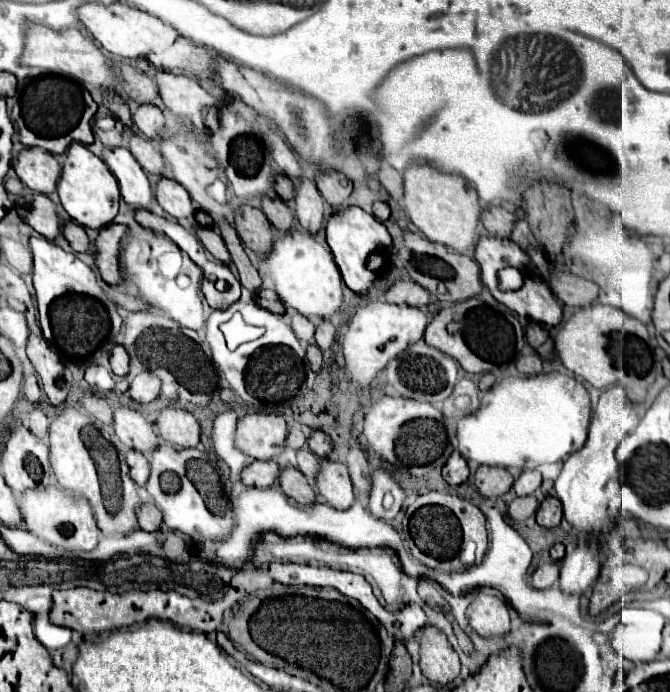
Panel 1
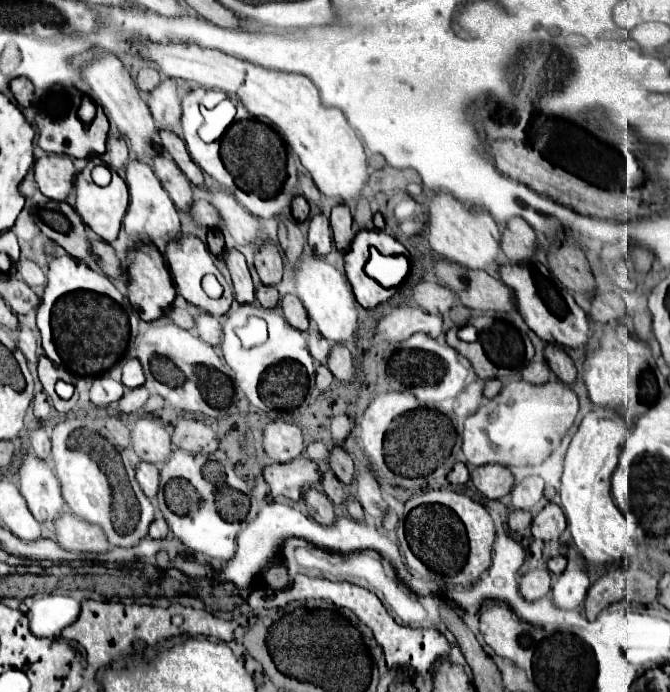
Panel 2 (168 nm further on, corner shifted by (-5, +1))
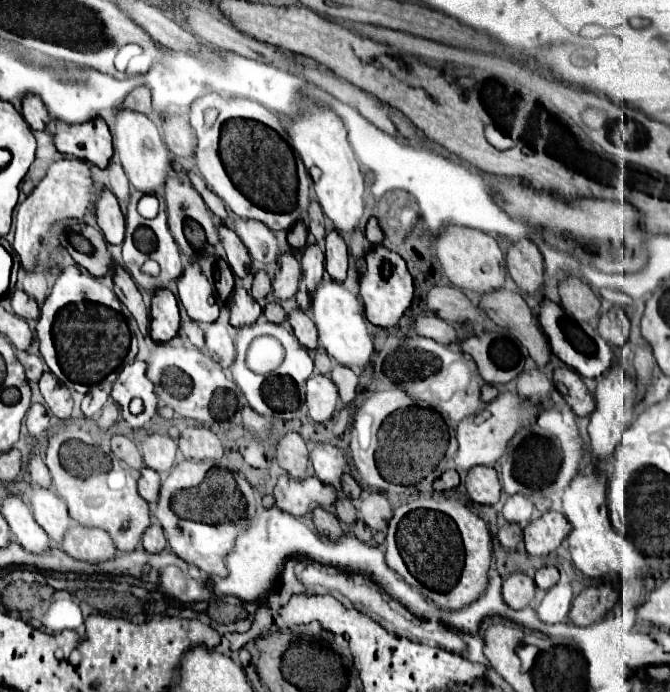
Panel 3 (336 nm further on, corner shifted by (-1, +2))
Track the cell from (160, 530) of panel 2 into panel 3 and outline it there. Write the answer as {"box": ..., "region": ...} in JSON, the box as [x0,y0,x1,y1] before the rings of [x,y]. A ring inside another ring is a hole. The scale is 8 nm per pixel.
{"box":[143,525,167,553],"region":[[[151,525],[151,527],[145,531],[143,545],[145,545],[145,551],[149,551],[149,553],[159,553],[159,551],[165,549],[167,539],[165,539],[165,535],[163,535],[161,525]]]}

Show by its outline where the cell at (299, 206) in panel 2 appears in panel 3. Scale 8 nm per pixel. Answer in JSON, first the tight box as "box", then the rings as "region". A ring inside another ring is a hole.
{"box":[287,221,307,249],"region":[[[297,221],[297,223],[289,229],[287,239],[289,239],[289,245],[291,245],[293,249],[303,249],[305,243],[307,243],[307,227],[305,227],[305,223],[303,223],[303,221]]]}

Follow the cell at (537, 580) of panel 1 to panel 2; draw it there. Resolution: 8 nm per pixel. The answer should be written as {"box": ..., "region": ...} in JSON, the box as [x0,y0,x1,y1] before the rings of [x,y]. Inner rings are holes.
{"box":[519,568,551,602],"region":[[[545,568],[523,574],[519,580],[519,592],[523,594],[523,598],[527,598],[527,602],[547,596],[551,592],[551,572]]]}

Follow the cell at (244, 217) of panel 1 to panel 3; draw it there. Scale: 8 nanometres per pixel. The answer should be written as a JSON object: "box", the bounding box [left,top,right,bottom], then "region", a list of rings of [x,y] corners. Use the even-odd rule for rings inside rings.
{"box":[251,271,271,299],"region":[[[259,271],[255,273],[255,279],[253,279],[253,287],[251,287],[251,295],[253,299],[265,299],[267,295],[271,293],[271,279],[265,271]]]}

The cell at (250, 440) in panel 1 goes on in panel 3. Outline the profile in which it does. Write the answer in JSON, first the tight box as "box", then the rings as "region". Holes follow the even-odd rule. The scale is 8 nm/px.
{"box":[275,433,307,479],"region":[[[285,433],[277,443],[275,457],[277,463],[295,479],[303,479],[307,475],[307,447],[299,433]]]}

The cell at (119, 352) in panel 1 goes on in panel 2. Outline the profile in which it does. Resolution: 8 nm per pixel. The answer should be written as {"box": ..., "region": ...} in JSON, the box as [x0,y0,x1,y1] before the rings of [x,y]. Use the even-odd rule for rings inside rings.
{"box":[123,358,145,388],"region":[[[127,358],[123,364],[123,384],[127,388],[139,388],[145,384],[145,376],[141,364],[135,358]]]}

